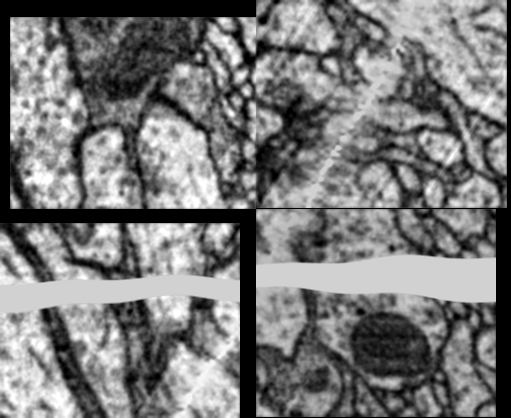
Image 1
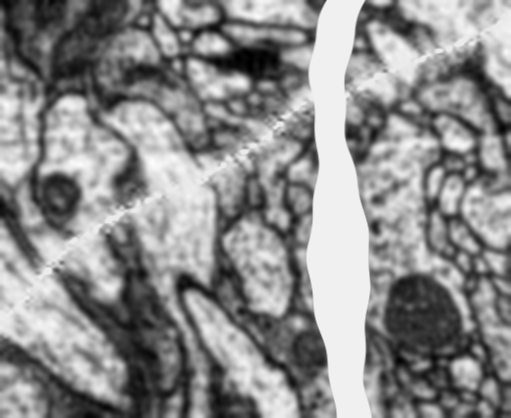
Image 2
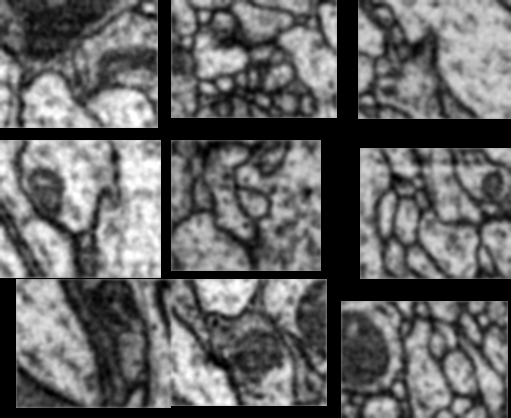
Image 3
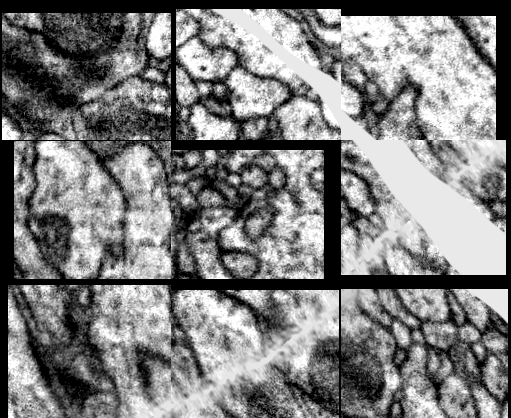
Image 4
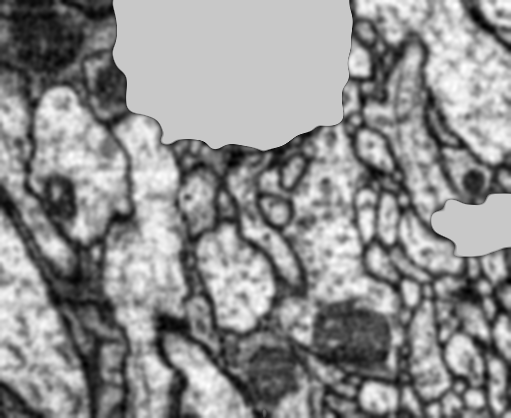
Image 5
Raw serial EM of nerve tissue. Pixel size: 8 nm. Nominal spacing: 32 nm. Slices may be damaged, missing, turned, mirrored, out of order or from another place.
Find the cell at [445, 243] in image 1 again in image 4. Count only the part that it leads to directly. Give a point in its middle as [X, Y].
[388, 299]

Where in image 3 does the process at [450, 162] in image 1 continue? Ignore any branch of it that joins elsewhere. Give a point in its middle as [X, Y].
[402, 159]

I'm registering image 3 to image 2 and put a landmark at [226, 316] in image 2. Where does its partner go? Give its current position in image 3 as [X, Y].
[171, 310]

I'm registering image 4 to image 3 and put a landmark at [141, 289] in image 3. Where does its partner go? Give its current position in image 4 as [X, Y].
[113, 349]

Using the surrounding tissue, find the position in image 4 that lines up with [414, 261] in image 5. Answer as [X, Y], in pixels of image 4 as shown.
[404, 308]

